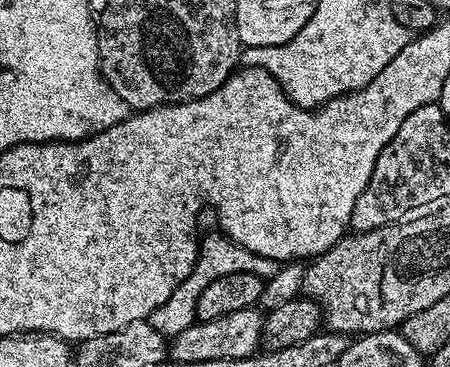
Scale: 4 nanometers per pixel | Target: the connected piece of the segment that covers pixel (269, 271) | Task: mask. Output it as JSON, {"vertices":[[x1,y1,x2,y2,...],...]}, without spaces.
{"vertices":[[215,233,210,235,205,242,203,239,199,243,194,268,186,276,186,280,182,280,182,284,178,284,178,288,174,288,170,300,166,300,166,304,162,304,162,308,154,308,152,315,146,319,157,332,164,335,165,339,171,340,175,334,186,332,186,328,192,326,196,318,196,301,198,296,202,296,202,288,206,288,206,284,210,284,227,274,237,274,238,272,246,272,267,280,274,277,282,267,281,263,263,258,246,248,236,245,231,238,223,233]]}

